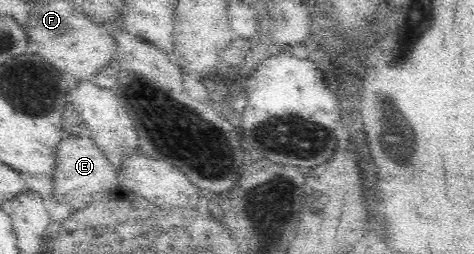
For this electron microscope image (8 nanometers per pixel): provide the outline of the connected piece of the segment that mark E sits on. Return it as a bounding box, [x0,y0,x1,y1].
[49,104,118,210]

